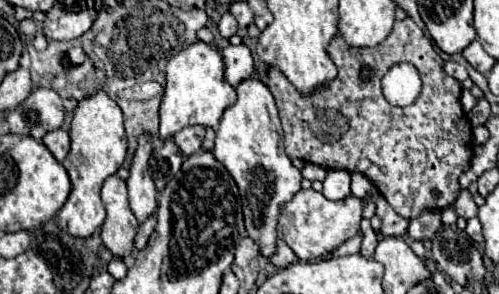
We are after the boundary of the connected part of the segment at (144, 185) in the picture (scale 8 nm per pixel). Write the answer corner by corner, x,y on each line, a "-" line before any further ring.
142,133
138,137
138,147
136,147
136,153
130,163
130,177
126,179
130,207
132,207
134,215
138,217
138,223
142,223
156,209
156,187
148,173
150,155
152,155
150,135

